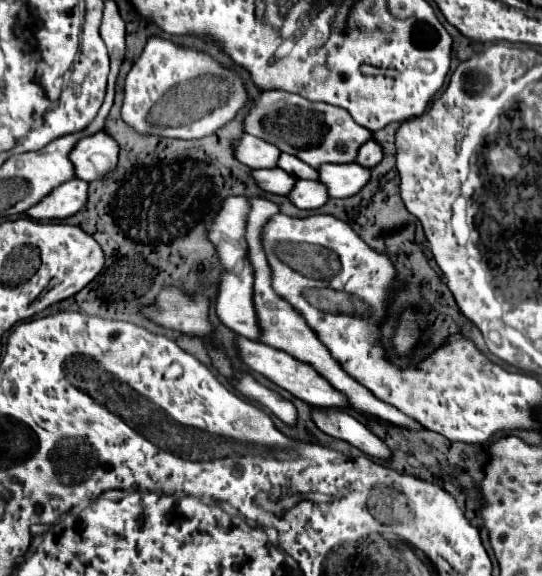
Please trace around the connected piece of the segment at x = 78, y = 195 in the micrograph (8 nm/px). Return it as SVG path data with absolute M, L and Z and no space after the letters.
M69 180L47 194L37 206L31 206L27 214L35 220L65 220L75 216L87 206L89 184L83 180Z

